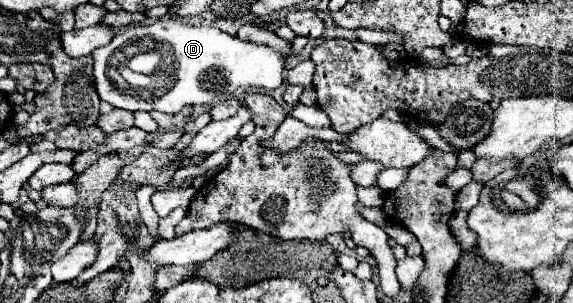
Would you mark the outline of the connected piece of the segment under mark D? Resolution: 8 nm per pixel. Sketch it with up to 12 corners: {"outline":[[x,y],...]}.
{"outline":[[128,26],[92,58],[132,112],[274,90],[286,60],[218,28]]}

